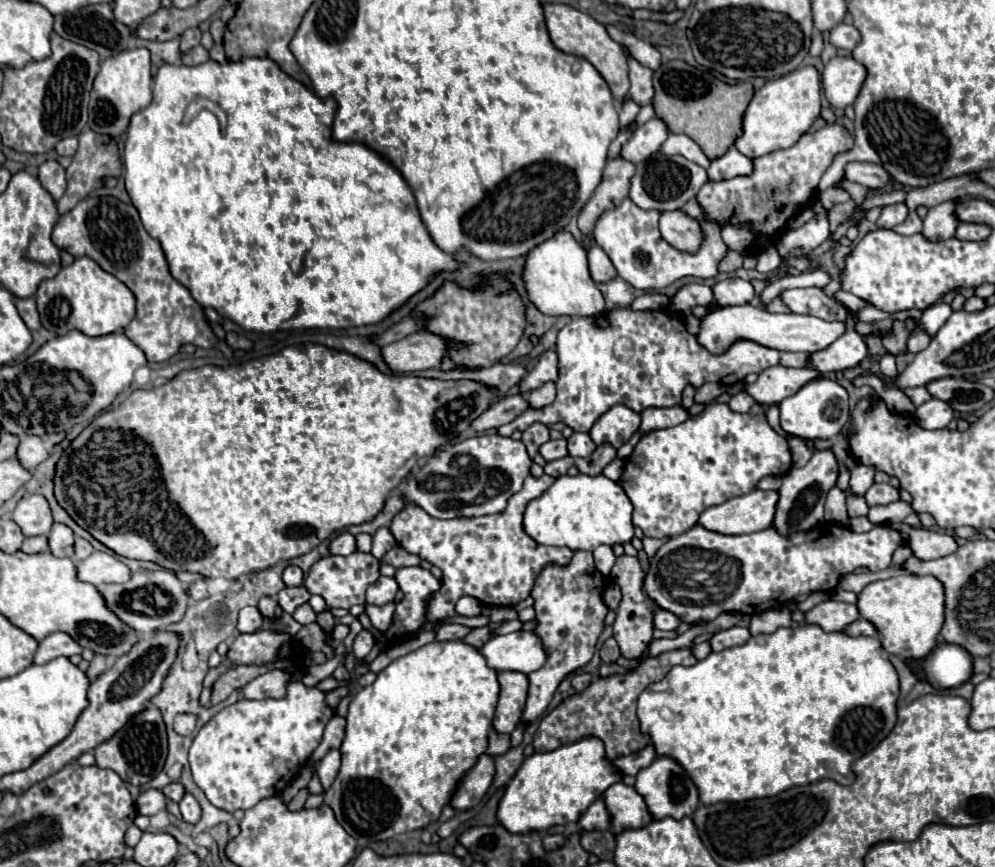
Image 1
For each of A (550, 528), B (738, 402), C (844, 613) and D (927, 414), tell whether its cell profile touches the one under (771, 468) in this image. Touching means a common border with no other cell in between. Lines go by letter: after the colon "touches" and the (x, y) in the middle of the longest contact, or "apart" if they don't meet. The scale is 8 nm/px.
A: touches (630, 501)
B: touches (737, 411)
C: apart
D: apart

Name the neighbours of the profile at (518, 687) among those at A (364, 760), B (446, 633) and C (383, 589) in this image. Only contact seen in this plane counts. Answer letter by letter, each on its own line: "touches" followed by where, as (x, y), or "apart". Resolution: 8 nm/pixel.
A: touches (497, 700)
B: apart
C: apart

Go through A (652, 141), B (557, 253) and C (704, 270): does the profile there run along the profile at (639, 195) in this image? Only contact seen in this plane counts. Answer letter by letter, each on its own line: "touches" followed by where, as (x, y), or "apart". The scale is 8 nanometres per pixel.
A: touches (648, 158)
B: apart
C: touches (643, 207)

